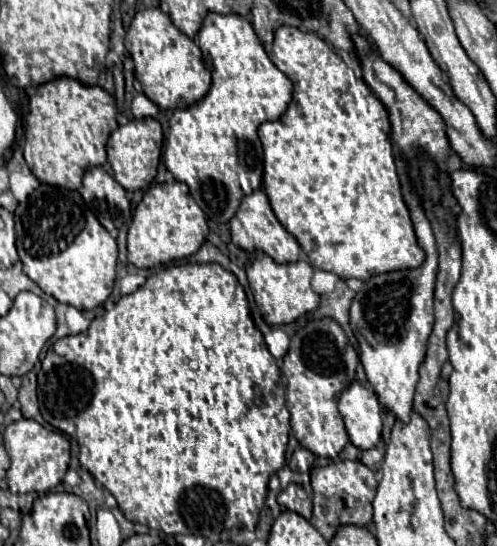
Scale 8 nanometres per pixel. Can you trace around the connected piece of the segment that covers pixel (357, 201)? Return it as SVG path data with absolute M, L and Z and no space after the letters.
M287 25L279 27L275 31L271 61L293 83L293 101L289 103L287 111L277 121L265 121L259 127L259 137L263 143L263 191L267 193L269 201L273 201L273 211L275 211L275 217L279 219L279 223L297 239L299 247L303 249L309 263L313 263L313 267L323 269L323 271L331 271L341 279L355 277L355 279L367 281L379 273L389 273L389 271L397 271L397 269L417 269L423 263L425 253L417 245L411 215L409 215L409 209L403 201L401 183L399 183L399 175L397 175L397 167L395 167L395 155L393 155L393 147L389 141L391 123L389 123L389 115L387 115L387 109L383 107L383 103L373 95L373 91L367 87L367 83L363 79L357 79L357 75L335 53L335 49L331 45L323 43L315 33L305 33L305 31L299 31L297 27L287 27Z

